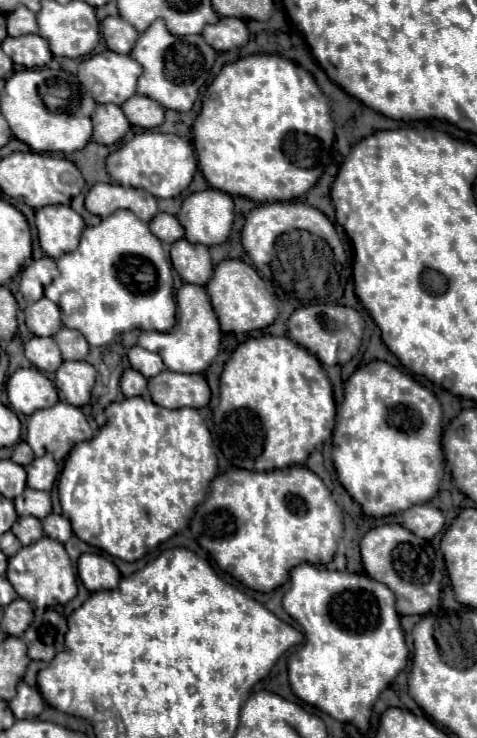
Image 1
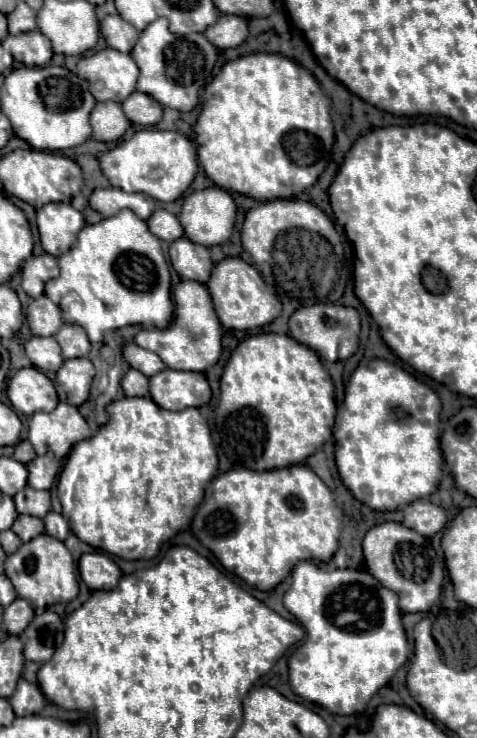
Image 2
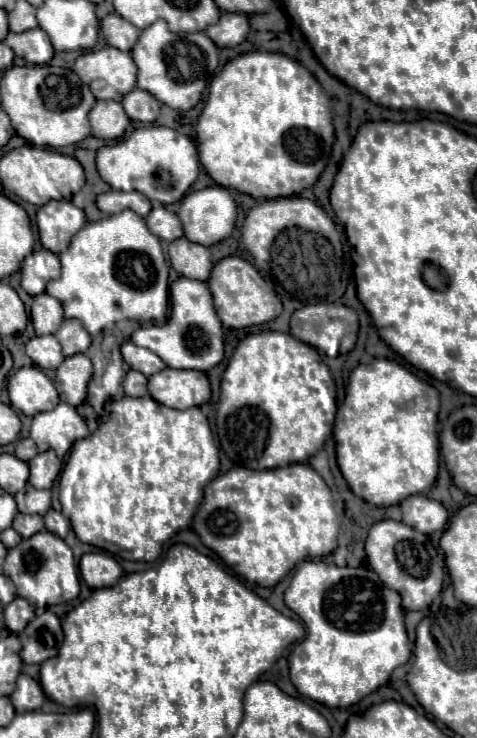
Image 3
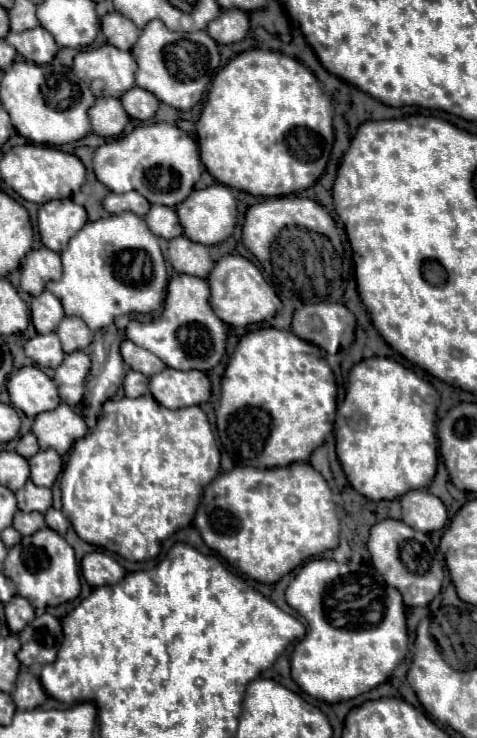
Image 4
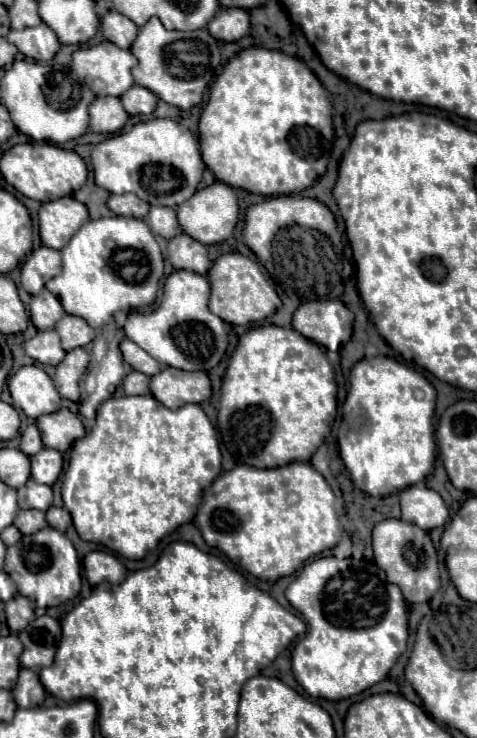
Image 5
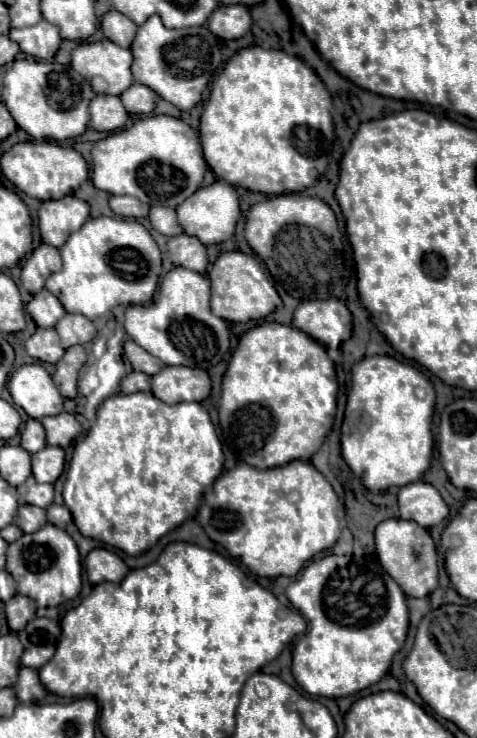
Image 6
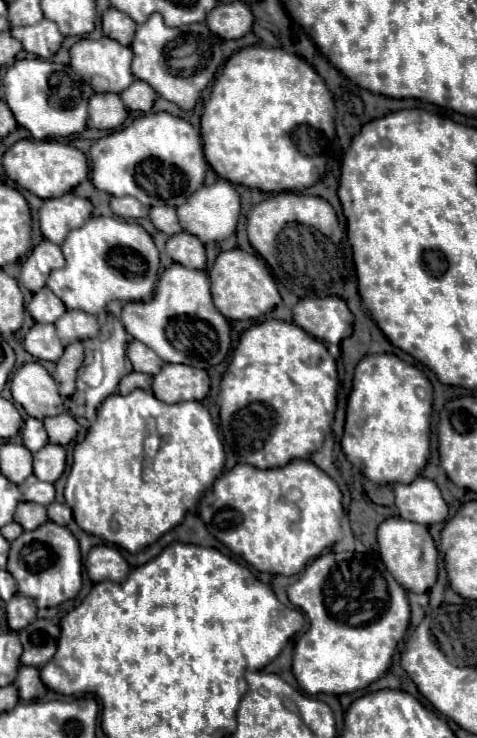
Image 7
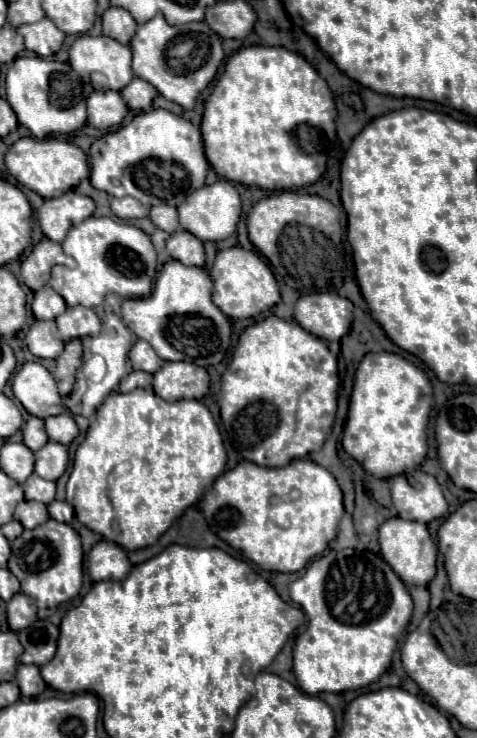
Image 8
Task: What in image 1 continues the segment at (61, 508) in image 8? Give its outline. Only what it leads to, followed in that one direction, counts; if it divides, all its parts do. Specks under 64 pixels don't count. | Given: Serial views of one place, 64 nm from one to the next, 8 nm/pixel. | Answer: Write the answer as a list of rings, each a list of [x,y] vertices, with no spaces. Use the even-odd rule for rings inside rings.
[[[50,514],[42,520],[44,526],[44,534],[52,540],[58,540],[62,544],[66,544],[72,536],[72,528],[70,528],[70,520],[66,516],[60,514]]]

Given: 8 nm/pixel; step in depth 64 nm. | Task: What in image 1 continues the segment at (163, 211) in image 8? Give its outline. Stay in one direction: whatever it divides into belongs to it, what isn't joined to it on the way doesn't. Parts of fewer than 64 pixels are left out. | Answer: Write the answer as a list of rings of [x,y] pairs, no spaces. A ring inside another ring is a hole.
[[[166,212],[156,214],[154,220],[150,220],[148,226],[150,226],[152,234],[154,234],[158,240],[168,242],[168,244],[184,238],[184,228],[182,228],[180,222],[176,220],[176,216],[170,216],[170,214],[166,214]]]

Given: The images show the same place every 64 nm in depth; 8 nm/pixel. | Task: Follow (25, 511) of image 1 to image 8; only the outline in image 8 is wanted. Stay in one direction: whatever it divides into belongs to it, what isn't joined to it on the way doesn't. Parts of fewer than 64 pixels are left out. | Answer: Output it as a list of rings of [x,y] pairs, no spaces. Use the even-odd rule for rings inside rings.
[[[32,474],[32,476],[22,484],[22,488],[26,500],[44,502],[44,504],[50,504],[50,502],[54,500],[54,494],[56,494],[56,484],[50,482],[50,480],[42,480],[42,478],[36,476],[36,474]]]

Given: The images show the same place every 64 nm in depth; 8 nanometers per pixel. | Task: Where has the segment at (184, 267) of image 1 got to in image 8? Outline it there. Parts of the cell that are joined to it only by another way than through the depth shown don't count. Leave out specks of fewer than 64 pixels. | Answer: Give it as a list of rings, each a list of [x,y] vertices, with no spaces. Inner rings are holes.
[[[180,230],[168,238],[166,250],[174,260],[182,262],[184,266],[204,266],[204,262],[206,262],[202,242],[184,230]]]

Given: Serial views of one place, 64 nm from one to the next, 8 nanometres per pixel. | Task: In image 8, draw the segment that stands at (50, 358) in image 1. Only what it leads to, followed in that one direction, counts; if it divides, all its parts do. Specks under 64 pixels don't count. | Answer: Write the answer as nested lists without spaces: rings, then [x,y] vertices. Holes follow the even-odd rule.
[[[54,320],[34,322],[30,332],[26,334],[26,346],[38,358],[58,358],[60,352],[64,350],[64,344],[58,338],[56,322]]]

